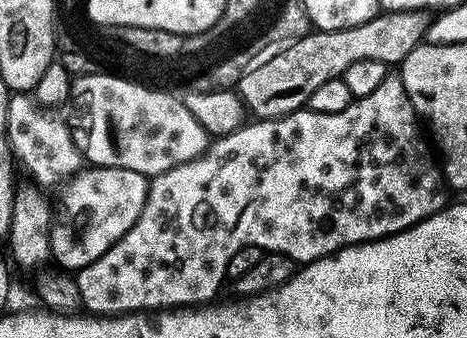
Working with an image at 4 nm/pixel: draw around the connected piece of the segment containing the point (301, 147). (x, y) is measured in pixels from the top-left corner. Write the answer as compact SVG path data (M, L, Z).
M388 75L381 87L373 91L373 95L354 98L351 105L345 107L345 111L337 111L337 115L315 113L312 109L304 107L296 113L286 113L283 117L255 119L252 122L252 125L251 122L245 123L228 137L218 138L202 157L186 161L184 165L178 165L157 177L150 178L147 203L137 223L133 223L133 227L129 227L129 231L125 231L125 235L121 235L121 239L117 239L117 243L113 243L113 247L105 251L105 255L101 255L74 274L77 291L81 291L83 309L88 314L126 315L140 311L175 311L180 307L199 307L212 300L210 297L218 291L219 284L227 277L229 259L233 259L233 255L243 245L256 245L268 253L283 253L296 263L310 263L322 257L329 257L338 249L360 245L362 241L381 241L384 237L400 233L402 229L408 229L409 226L416 225L417 222L444 208L443 170L436 154L431 154L431 149L419 130L420 122L417 120L414 105L410 102L410 96L406 93L399 75Z

